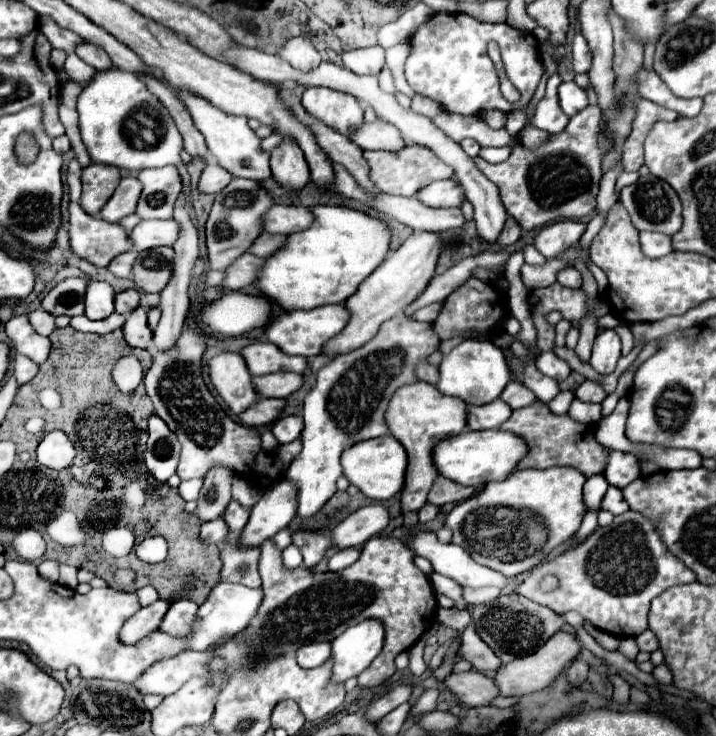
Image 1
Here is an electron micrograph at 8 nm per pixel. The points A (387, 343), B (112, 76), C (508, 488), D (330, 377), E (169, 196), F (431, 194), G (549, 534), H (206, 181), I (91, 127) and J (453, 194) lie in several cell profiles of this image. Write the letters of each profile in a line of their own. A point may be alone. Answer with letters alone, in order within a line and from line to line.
A D
B I
C G
E
F J
H

